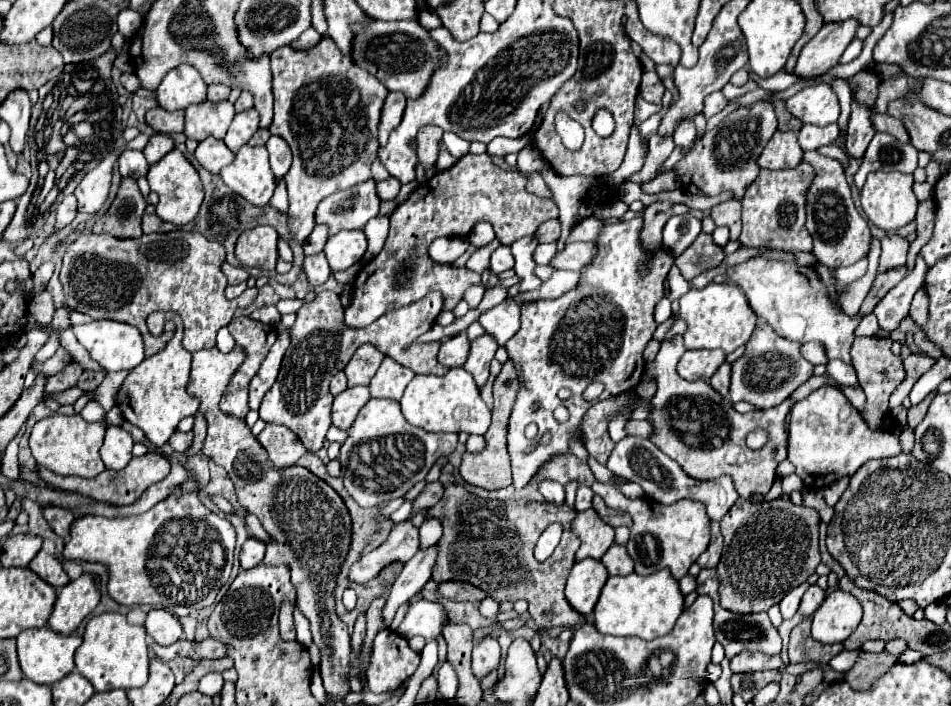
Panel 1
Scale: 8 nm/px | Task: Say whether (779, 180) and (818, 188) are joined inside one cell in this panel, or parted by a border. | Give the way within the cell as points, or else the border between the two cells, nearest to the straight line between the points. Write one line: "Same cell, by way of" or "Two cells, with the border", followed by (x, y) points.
Two cells, with the border (803, 160), (811, 165), (814, 171), (814, 177), (805, 191), (806, 228), (812, 237), (812, 252)

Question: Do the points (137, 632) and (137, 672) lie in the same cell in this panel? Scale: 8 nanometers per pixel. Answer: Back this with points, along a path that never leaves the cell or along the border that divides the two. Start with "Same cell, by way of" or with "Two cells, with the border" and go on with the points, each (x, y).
Same cell, by way of (142, 661)

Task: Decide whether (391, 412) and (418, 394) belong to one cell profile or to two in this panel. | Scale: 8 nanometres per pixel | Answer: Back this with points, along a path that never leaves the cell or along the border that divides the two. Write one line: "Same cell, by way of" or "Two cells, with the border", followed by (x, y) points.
Two cells, with the border (401, 402), (401, 409), (403, 415), (411, 425), (414, 425), (415, 427), (421, 429), (425, 429), (426, 432), (443, 432), (458, 434)

